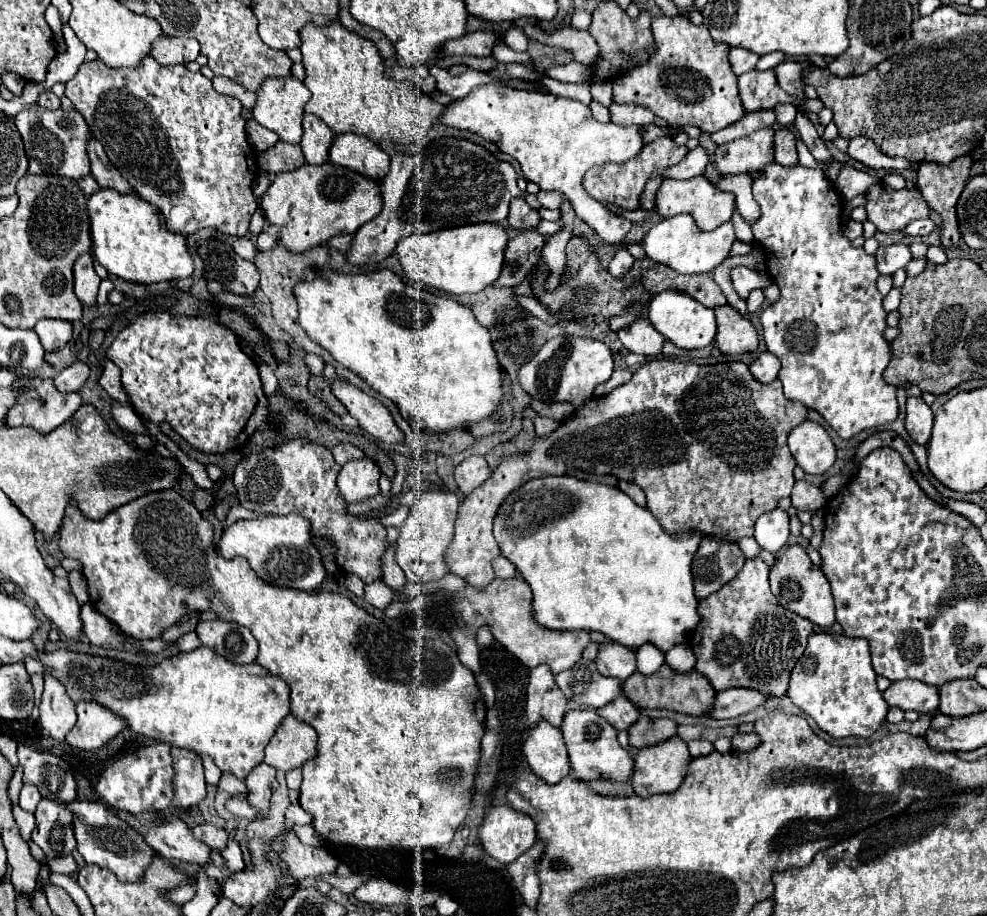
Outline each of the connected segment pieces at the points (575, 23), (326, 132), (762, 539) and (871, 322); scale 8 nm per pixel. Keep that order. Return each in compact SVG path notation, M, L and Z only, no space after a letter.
M576 10L576 12L572 14L570 24L572 24L572 28L576 28L576 30L588 30L588 26L590 26L590 12L586 12L586 10Z
M314 114L304 116L304 136L302 136L302 152L308 164L324 164L328 158L328 150L332 146L334 132Z
M776 508L772 512L766 512L758 518L756 522L756 532L754 532L754 538L756 542L776 554L780 548L786 546L788 542L788 536L790 536L790 526L788 526L788 512L784 512L782 508Z
M770 164L760 178L754 178L752 184L752 194L754 200L760 206L760 218L758 222L754 222L752 232L754 232L754 242L756 246L762 248L764 256L766 256L766 266L768 266L768 274L772 278L772 282L780 288L780 298L776 302L772 302L768 308L762 310L762 328L764 328L764 340L768 350L780 358L782 368L778 372L778 378L784 384L784 396L788 400L798 400L802 402L806 408L814 408L818 410L824 420L838 432L840 438L852 438L862 430L868 428L878 428L884 426L888 422L894 422L898 418L898 402L896 402L896 386L890 386L884 382L882 372L888 366L888 362L892 360L892 342L888 342L884 338L884 330L888 328L886 324L886 310L882 308L882 294L876 288L876 280L878 280L878 266L876 266L876 258L872 254L866 254L864 248L854 248L850 244L850 240L842 234L842 196L838 194L838 190L834 188L834 184L830 180L824 178L824 174L820 170L810 170L804 166L780 166L780 164Z

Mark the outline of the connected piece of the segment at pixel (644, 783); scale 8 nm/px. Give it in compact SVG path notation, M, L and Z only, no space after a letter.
M676 736L670 742L660 742L658 746L646 746L634 754L634 774L632 786L640 796L674 792L690 764L692 756L686 742Z

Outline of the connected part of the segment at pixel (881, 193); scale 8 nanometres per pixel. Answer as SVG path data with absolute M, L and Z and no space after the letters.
M876 184L868 192L866 212L868 220L876 224L880 232L900 232L910 222L930 218L930 206L922 198L918 188L890 190L886 184Z

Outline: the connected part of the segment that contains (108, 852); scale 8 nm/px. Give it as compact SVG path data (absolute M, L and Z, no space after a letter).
M74 800L68 808L76 814L74 832L78 840L78 850L88 864L98 864L102 868L110 868L122 882L142 882L146 868L152 866L156 858L162 858L146 840L134 832L128 824L124 824L118 816L108 812L102 802L82 802Z

